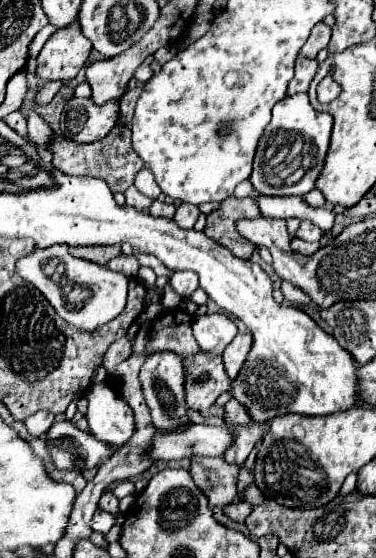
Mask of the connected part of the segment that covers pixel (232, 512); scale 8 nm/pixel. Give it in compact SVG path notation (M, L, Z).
M233 501L233 503L229 503L225 509L223 509L223 513L229 517L229 519L233 519L233 521L237 521L237 523L243 523L245 519L247 519L247 515L251 513L251 505L249 503L243 503L243 501Z

